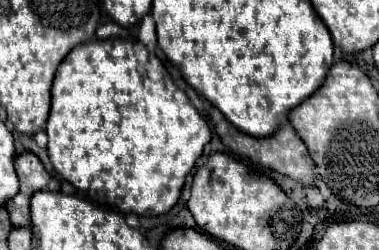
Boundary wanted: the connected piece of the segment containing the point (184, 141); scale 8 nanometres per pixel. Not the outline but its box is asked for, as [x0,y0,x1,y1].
[45,37,210,215]

